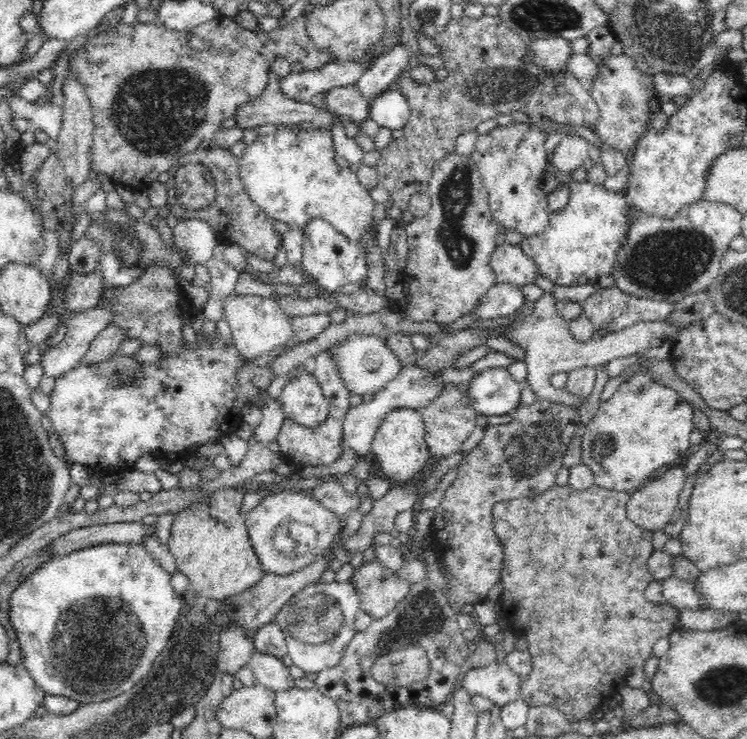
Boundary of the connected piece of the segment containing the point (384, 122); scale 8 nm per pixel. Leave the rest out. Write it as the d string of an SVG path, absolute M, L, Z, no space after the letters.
M390 88L370 99L369 117L379 126L404 128L411 115L408 99L396 88Z

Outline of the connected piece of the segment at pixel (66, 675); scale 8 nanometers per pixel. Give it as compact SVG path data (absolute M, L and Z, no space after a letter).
M100 543L78 549L61 557L54 557L42 563L30 576L14 590L9 600L9 618L17 631L17 638L23 655L22 665L30 672L30 677L48 695L66 696L79 704L94 704L120 696L142 679L151 670L154 660L160 656L172 636L177 618L181 613L183 596L174 591L170 584L171 574L144 549L142 544Z

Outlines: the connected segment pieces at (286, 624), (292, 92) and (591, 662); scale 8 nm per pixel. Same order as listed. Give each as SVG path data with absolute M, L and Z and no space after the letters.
M351 579L305 586L276 615L275 621L284 633L288 655L305 673L322 672L342 662L347 644L357 633L354 623L360 599Z
M334 61L312 70L291 72L279 80L281 91L286 98L298 102L310 102L318 92L334 87L354 85L373 62Z
M552 485L547 491L536 497L520 497L497 502L492 507L493 531L503 548L503 567L499 581L502 582L498 595L499 618L506 622L508 629L516 636L524 636L528 643L528 652L533 659L532 671L527 680L521 684L521 699L529 707L553 704L554 708L566 715L570 723L580 719L594 719L602 709L602 704L614 698L627 685L627 679L633 668L645 665L653 655L654 643L659 638L668 638L669 634L679 628L679 611L672 605L652 603L644 596L646 586L655 583L648 568L648 559L653 553L651 532L634 524L627 516L626 508L630 496L626 491L618 492L601 486L591 486L586 490L574 490L570 485Z

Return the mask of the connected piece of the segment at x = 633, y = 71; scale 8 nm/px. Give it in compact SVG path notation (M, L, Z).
M610 53L601 62L597 76L585 84L599 108L596 131L603 146L621 150L622 154L630 157L642 135L649 130L649 121L652 118L650 100L654 92L644 86L642 78L640 69L626 53L617 56Z

